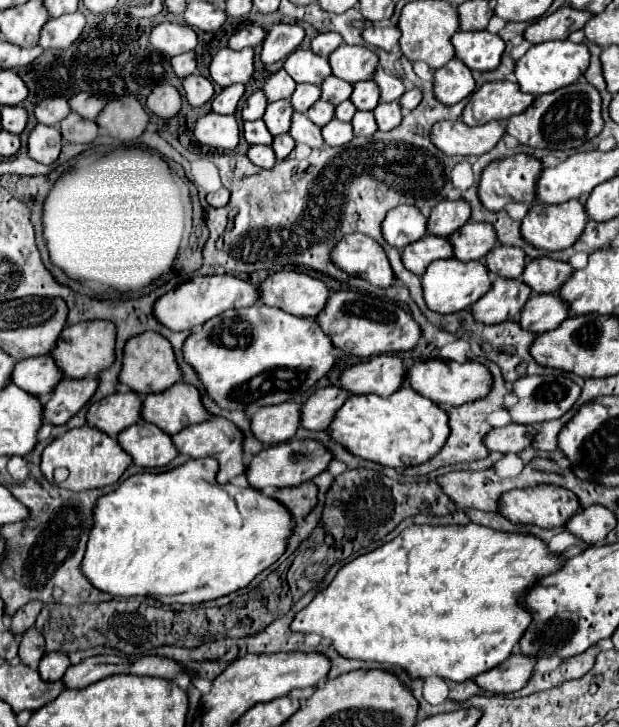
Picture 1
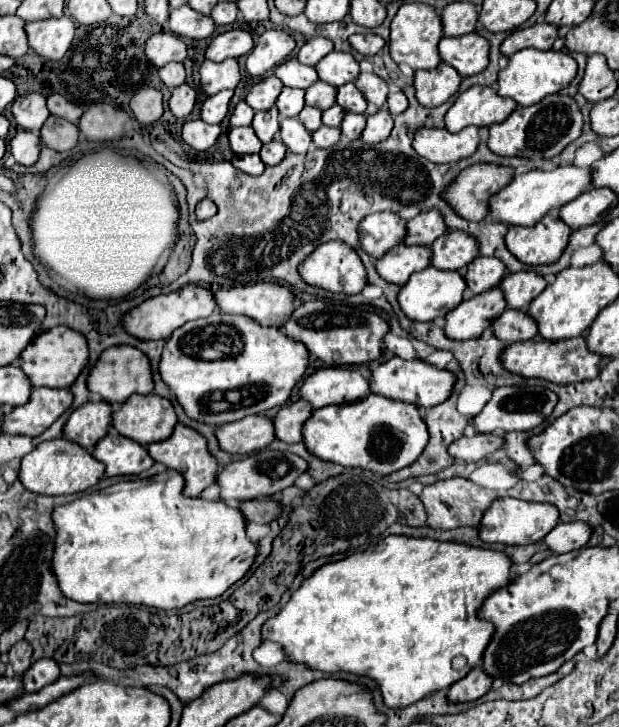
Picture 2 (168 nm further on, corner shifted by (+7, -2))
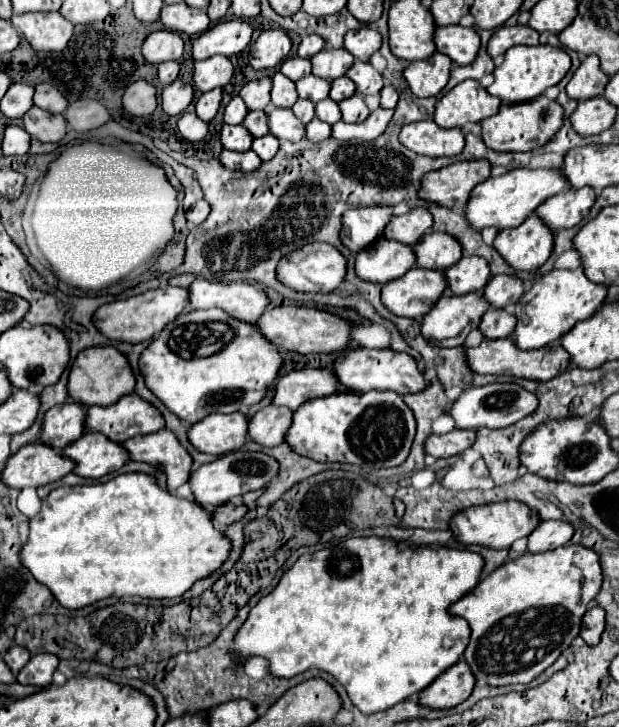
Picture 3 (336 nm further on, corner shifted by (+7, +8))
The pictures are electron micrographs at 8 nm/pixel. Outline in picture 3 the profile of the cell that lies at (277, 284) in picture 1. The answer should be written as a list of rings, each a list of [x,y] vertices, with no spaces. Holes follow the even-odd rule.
[[[195,280],[189,286],[189,308],[223,308],[227,314],[241,318],[249,324],[257,322],[269,306],[269,296],[247,282],[209,282]]]

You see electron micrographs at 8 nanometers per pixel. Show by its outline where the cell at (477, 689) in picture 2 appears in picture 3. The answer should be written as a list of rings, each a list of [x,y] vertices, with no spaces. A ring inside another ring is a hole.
[[[461,658],[455,666],[451,666],[441,678],[437,678],[425,692],[419,696],[419,702],[429,708],[453,708],[465,702],[475,688],[475,676],[469,664]]]

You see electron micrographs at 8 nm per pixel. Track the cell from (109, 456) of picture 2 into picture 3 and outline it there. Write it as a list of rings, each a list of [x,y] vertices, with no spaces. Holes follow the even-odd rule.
[[[89,430],[89,434],[85,432],[77,442],[67,446],[63,454],[77,462],[73,472],[87,478],[101,478],[129,462],[129,454],[123,444],[113,442],[105,438],[105,434],[93,430]]]

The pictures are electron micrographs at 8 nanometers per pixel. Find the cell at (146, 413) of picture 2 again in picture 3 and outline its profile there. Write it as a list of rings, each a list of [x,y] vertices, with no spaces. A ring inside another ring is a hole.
[[[127,394],[125,398],[121,398],[111,406],[91,406],[87,410],[87,430],[97,430],[113,442],[125,442],[127,438],[133,438],[139,434],[151,434],[161,428],[165,428],[163,414],[147,400],[139,398],[137,394]]]

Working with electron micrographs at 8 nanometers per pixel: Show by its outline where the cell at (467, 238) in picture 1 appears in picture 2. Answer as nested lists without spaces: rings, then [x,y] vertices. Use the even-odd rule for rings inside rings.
[[[449,230],[431,246],[431,266],[439,270],[463,270],[477,258],[477,240],[461,230]]]

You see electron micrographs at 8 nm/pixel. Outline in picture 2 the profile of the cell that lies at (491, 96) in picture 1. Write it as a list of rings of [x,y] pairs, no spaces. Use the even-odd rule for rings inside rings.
[[[473,86],[457,96],[453,106],[445,114],[445,128],[449,132],[459,132],[465,126],[491,126],[507,120],[515,110],[515,102],[497,96],[493,88]]]

